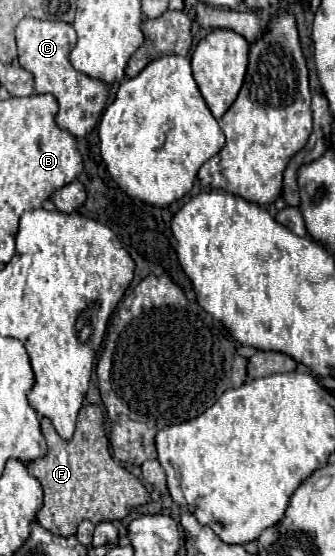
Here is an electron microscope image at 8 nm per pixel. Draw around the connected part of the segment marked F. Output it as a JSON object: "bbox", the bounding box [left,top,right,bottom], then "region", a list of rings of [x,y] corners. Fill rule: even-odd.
{"bbox":[27,405,151,535],"region":[[[85,405],[81,409],[77,431],[71,441],[59,439],[51,421],[45,417],[41,419],[41,429],[49,451],[43,459],[35,459],[33,463],[29,463],[27,469],[41,483],[45,493],[45,501],[37,515],[37,523],[53,535],[75,535],[77,525],[83,519],[95,525],[101,521],[123,519],[131,509],[151,501],[151,495],[141,485],[141,481],[129,471],[125,471],[121,465],[117,465],[111,457],[101,407]]]}

